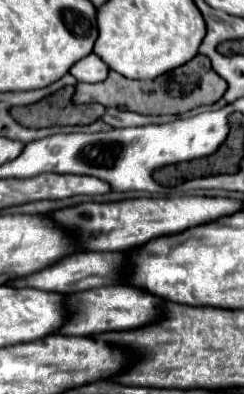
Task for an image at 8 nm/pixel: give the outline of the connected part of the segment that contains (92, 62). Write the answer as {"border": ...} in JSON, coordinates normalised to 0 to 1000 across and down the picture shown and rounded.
{"border":[[[365,137],[291,173],[291,188],[324,208],[422,208],[447,193],[447,168],[398,137]]]}

